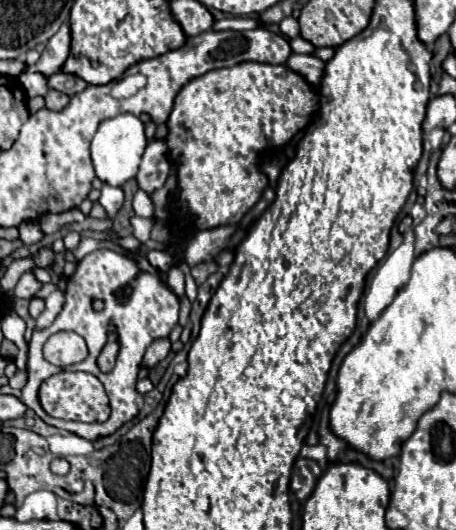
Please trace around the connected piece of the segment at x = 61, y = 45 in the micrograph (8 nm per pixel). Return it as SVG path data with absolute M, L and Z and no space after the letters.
M64 23L58 29L58 33L48 41L46 51L42 51L42 55L40 55L40 61L36 65L28 65L28 71L38 71L46 77L58 73L62 63L66 61L66 57L70 53L70 39L72 39L70 25Z

